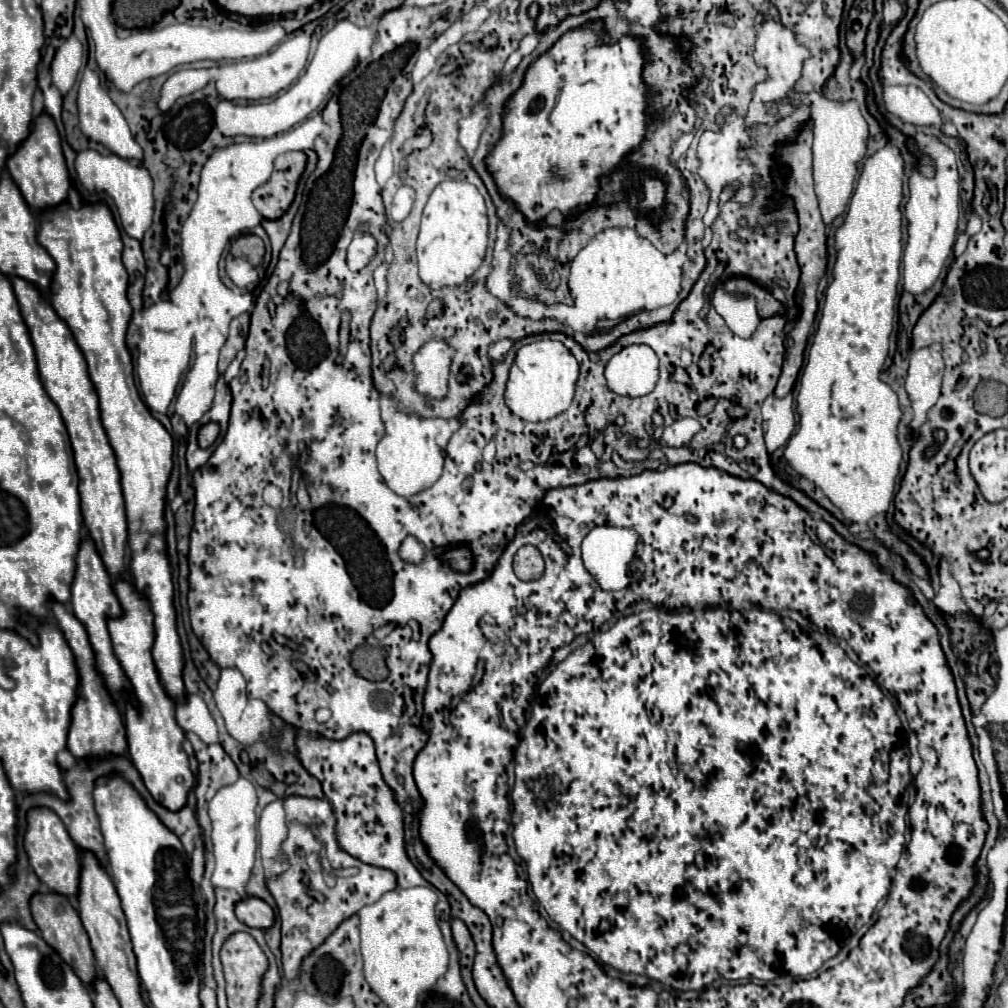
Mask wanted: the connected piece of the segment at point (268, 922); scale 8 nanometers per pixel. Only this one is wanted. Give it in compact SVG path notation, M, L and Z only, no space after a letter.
M245 898L235 906L235 914L237 918L251 926L251 928L259 928L259 930L269 930L275 924L275 912L273 908L259 900L259 898Z

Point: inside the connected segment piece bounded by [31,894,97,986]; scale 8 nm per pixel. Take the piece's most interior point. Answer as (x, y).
(57, 919)

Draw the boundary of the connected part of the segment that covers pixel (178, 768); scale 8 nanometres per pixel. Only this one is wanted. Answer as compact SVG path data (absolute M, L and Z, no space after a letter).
M115 580L115 594L123 606L123 616L109 620L109 632L113 640L113 650L121 662L125 676L129 678L139 710L125 702L125 726L127 726L127 748L129 758L139 770L145 788L151 792L155 802L171 812L179 812L187 806L189 792L195 788L195 776L189 768L189 758L181 750L185 732L175 722L175 702L167 696L165 688L159 682L157 668L151 658L153 646L153 614L147 600L135 590L129 580Z

